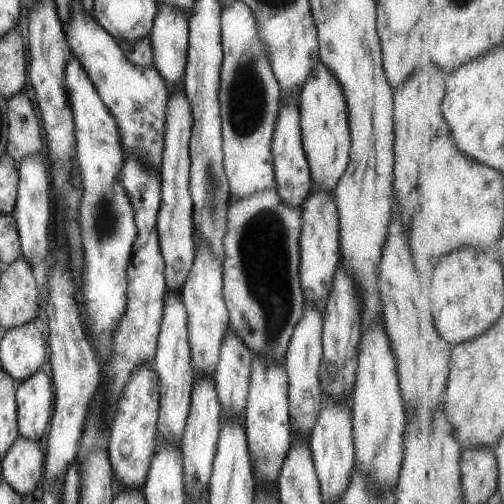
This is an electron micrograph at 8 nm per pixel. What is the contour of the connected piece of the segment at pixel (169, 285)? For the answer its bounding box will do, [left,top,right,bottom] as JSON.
[157,85,195,291]

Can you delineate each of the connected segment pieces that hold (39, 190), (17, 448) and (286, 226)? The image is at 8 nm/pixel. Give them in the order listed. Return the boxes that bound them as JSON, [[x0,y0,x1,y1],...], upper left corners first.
[[12,154,51,268],[2,436,43,496],[221,188,304,364]]

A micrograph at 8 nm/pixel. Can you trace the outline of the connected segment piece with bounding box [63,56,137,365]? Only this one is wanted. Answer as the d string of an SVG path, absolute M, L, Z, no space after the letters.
M71 56L63 69L63 82L65 82L65 92L69 100L69 108L73 114L73 138L75 138L75 164L77 164L77 174L81 178L81 198L77 206L77 226L79 226L79 240L81 240L81 252L83 252L83 266L81 266L81 282L83 286L79 288L81 300L83 300L83 310L85 310L85 326L83 326L86 339L94 351L98 364L105 364L111 358L111 338L117 328L117 322L121 320L127 304L127 277L125 272L129 264L129 254L131 254L131 244L137 234L135 223L133 222L133 208L129 202L129 196L119 180L119 172L123 166L123 150L119 144L119 130L109 114L109 110L103 106L103 102L91 84L91 80L76 58Z

